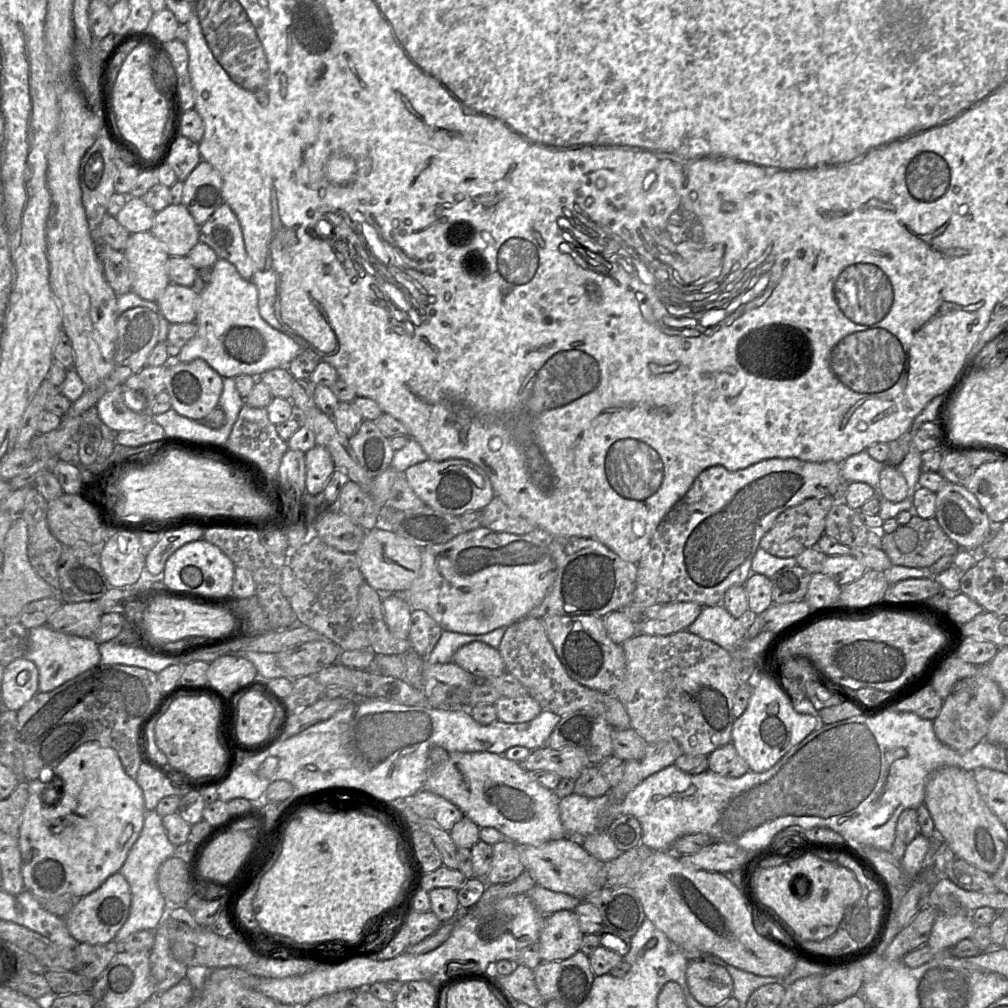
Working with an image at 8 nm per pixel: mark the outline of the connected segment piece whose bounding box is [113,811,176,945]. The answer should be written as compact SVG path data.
M146 811L142 831L119 870L130 886L131 905L125 924L113 940L118 945L122 944L132 933L142 930L155 931L166 917L169 903L158 888L157 870L164 861L174 857L175 847L167 837L162 817L155 811Z

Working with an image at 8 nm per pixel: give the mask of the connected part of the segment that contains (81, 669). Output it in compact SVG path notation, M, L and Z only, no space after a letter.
M42 625L28 631L28 648L24 657L37 666L39 671L39 692L42 693L55 690L67 681L70 681L100 663L98 643L93 638L67 635L51 629L48 625Z

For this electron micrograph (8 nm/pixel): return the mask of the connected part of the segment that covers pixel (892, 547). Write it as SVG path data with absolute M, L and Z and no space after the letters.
M914 515L907 524L899 525L894 532L882 533L881 549L892 565L928 569L941 557L955 555L960 548L944 533L934 517L922 519Z

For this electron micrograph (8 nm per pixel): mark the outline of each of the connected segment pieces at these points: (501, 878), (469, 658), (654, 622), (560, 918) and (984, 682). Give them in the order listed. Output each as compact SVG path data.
M504 839L492 847L493 858L486 875L487 885L511 882L525 871L515 843Z
M470 642L460 647L452 662L473 675L477 681L498 677L506 672L499 651L482 642Z
M695 602L663 604L656 618L637 624L637 634L663 636L686 630L702 609L703 607Z
M561 910L545 915L538 940L542 962L570 958L580 951L584 936L574 911Z
M985 674L959 680L944 699L933 729L938 740L954 751L965 753L985 738L990 723L1003 704L1003 694L996 682Z

